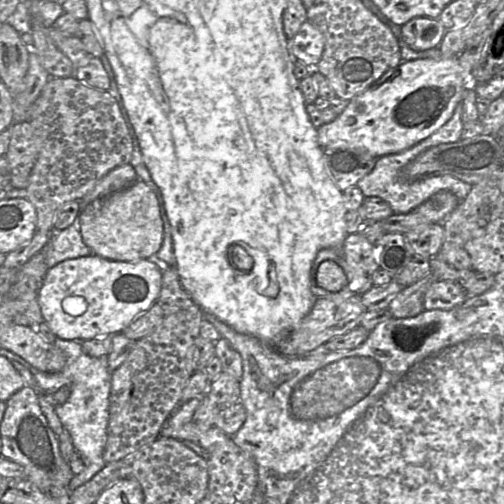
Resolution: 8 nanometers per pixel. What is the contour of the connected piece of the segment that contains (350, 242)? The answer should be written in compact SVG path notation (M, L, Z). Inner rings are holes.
M359 232L348 234L340 249L322 249L317 253L310 271L310 290L317 298L340 299L350 290L361 295L373 285L372 275L379 269L375 247ZM325 260L340 265L346 276L347 285L339 292L329 292L319 287L316 272Z

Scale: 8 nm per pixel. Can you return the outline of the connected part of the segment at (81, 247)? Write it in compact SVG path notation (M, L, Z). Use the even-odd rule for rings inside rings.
M77 224L70 227L53 231L50 240L41 250L45 256L48 268L73 258L91 255L91 249L84 243Z

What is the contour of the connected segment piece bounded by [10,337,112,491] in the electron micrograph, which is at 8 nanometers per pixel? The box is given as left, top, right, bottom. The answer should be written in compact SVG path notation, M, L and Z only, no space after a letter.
M57 337L54 345L66 355L66 364L59 372L42 372L20 356L18 361L13 359L10 361L23 378L25 386L34 389L38 394L53 396L62 387L70 389L67 401L63 404L55 404L54 410L65 430L69 432L75 450L88 460L88 466L80 474L74 475L68 483L68 490L73 491L91 480L106 465L103 451L107 441L112 372L108 366L107 356L87 355L82 349L81 342Z

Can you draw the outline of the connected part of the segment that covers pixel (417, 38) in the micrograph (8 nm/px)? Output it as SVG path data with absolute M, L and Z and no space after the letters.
M418 16L401 26L402 38L415 51L438 47L446 33L439 18Z

